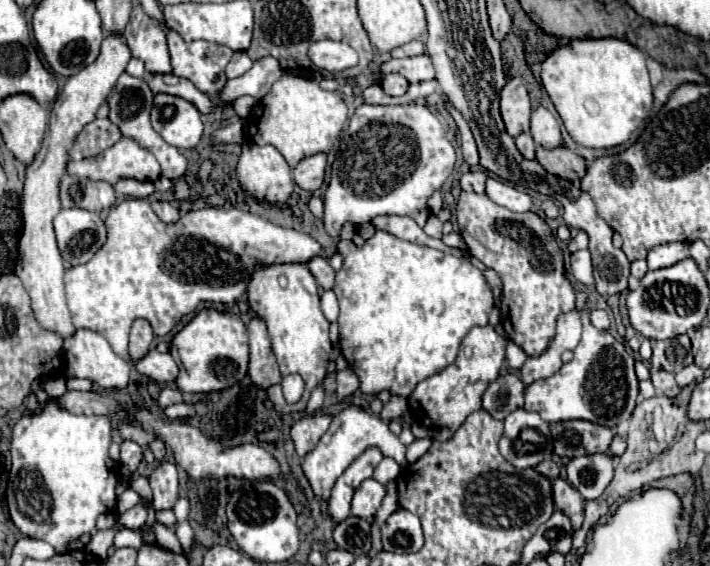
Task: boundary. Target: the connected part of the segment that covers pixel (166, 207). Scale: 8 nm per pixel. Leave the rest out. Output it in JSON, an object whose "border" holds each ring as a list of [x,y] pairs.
{"border":[[[152,202],[152,208],[158,214],[158,218],[162,222],[166,222],[166,224],[172,224],[172,222],[176,222],[180,218],[178,210],[174,206],[170,206],[168,202]]]}

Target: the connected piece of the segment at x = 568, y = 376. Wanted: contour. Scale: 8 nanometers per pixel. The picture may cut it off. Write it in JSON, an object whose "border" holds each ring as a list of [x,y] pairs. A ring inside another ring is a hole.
{"border":[[[586,322],[582,340],[574,348],[574,358],[568,364],[562,364],[562,368],[550,378],[532,382],[526,388],[524,396],[524,408],[538,412],[540,418],[544,418],[544,422],[548,424],[588,420],[600,426],[614,428],[630,420],[636,408],[638,380],[634,372],[634,356],[628,354],[622,342],[618,346],[618,340],[610,332],[598,330],[590,322]]]}

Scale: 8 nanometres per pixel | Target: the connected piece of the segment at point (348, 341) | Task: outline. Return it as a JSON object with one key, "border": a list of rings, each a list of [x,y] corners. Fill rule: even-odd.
{"border":[[[376,230],[362,246],[356,246],[354,240],[340,240],[336,250],[344,258],[332,288],[340,302],[340,350],[348,366],[358,374],[364,394],[388,390],[390,394],[408,398],[418,382],[438,374],[456,360],[460,342],[472,326],[488,324],[488,316],[494,308],[492,290],[482,272],[466,258],[448,256],[428,246],[416,246],[384,230]]]}

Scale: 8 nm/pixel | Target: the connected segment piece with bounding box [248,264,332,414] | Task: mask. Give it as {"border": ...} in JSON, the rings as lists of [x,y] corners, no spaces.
{"border":[[[278,264],[278,266],[258,266],[248,284],[248,304],[252,312],[262,316],[268,324],[268,334],[272,340],[272,350],[276,354],[280,374],[300,374],[306,382],[306,392],[296,404],[288,404],[282,396],[282,386],[274,384],[266,390],[268,398],[274,402],[274,410],[280,414],[302,412],[310,398],[310,392],[324,380],[330,362],[332,344],[328,338],[330,322],[320,310],[318,284],[304,264]]]}

